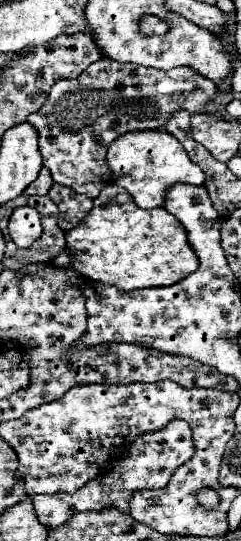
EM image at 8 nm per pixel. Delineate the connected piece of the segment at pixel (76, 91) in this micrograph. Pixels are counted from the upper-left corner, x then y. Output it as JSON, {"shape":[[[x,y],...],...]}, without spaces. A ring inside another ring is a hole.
{"shape":[[[103,55],[79,77],[57,81],[43,107],[31,113],[27,121],[39,133],[43,165],[51,171],[53,181],[95,199],[111,183],[111,169],[105,159],[111,141],[127,131],[161,129],[173,109],[201,113],[211,95],[215,95],[215,89],[213,81],[189,67],[157,71],[133,63],[119,63]]]}

